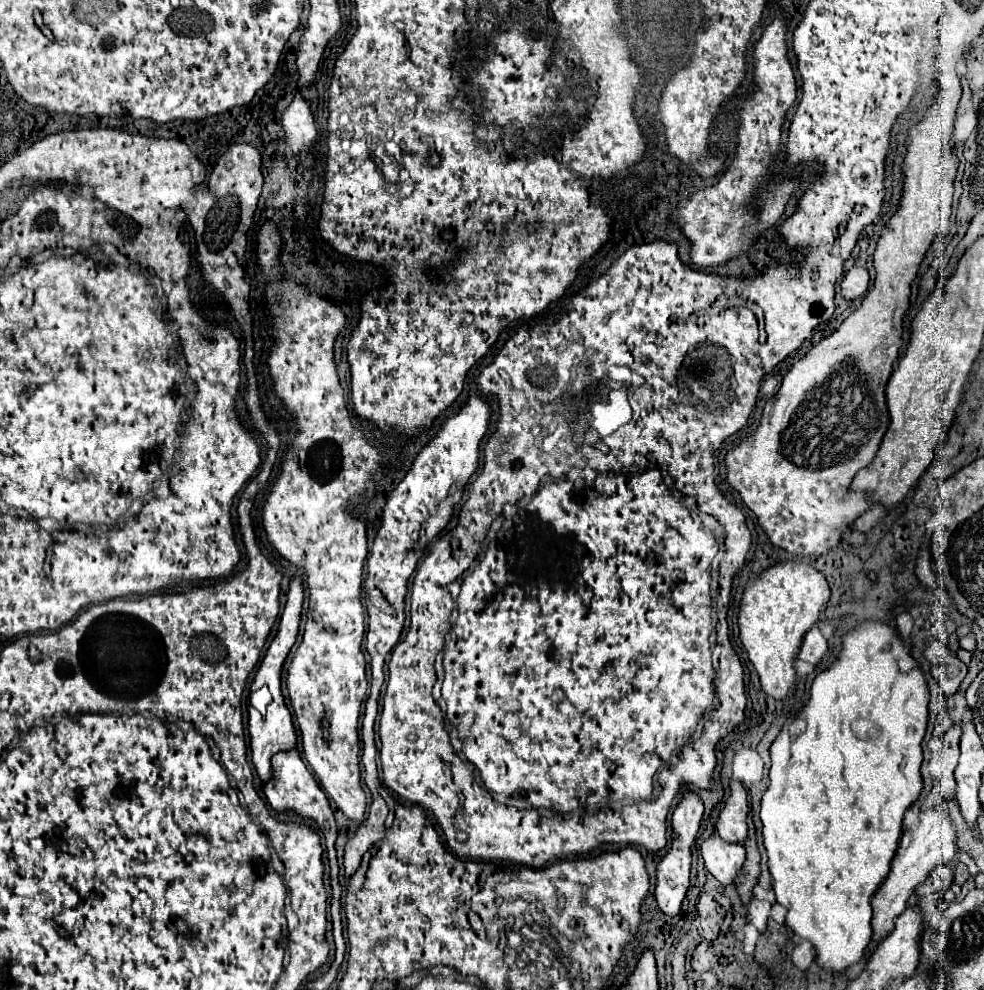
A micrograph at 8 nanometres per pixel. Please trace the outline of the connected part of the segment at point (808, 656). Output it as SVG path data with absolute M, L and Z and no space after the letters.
M814 626L806 636L804 636L804 642L802 642L802 648L798 652L798 660L804 660L804 662L810 662L810 664L818 664L822 660L822 656L826 654L828 650L828 642L826 638L822 636L822 632L818 630L818 626Z

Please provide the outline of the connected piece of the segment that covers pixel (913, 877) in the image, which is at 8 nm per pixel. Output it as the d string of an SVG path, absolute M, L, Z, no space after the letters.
M942 806L936 808L928 808L922 810L918 814L918 826L906 830L902 834L900 840L900 848L892 860L892 870L888 874L888 878L884 880L884 884L880 886L880 890L876 892L876 896L872 898L872 908L874 908L874 918L872 918L872 928L874 928L874 938L868 946L868 954L876 948L876 944L888 936L894 928L894 918L902 912L902 908L906 908L906 900L908 896L914 892L916 884L924 882L926 876L932 872L932 868L936 868L938 864L950 862L950 858L956 854L958 846L956 846L956 828L948 816L948 812Z

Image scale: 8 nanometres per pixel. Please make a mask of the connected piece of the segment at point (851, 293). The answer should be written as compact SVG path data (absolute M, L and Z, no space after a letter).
M854 266L852 270L848 270L844 280L840 282L840 288L846 300L856 300L864 296L864 292L868 290L868 284L870 284L868 270L864 266Z

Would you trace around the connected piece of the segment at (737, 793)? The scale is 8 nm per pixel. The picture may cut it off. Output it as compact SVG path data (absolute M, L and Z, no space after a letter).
M736 780L730 782L730 790L730 798L726 800L716 822L716 834L730 844L742 844L748 834L748 794Z

